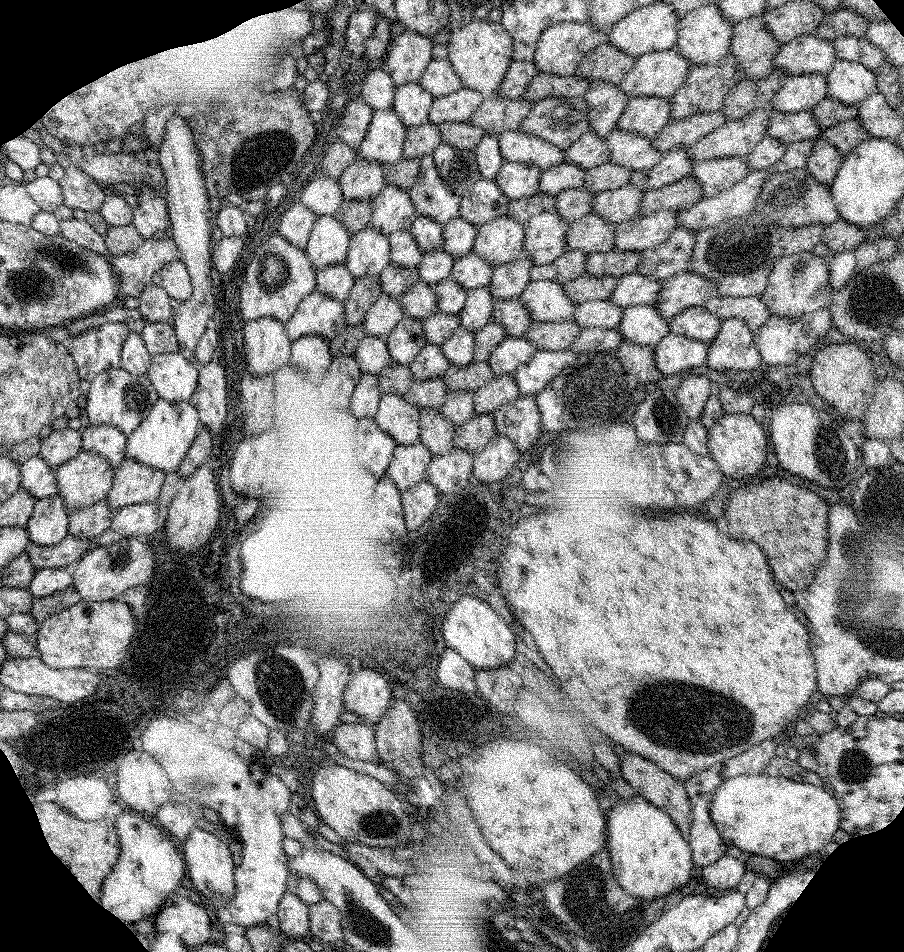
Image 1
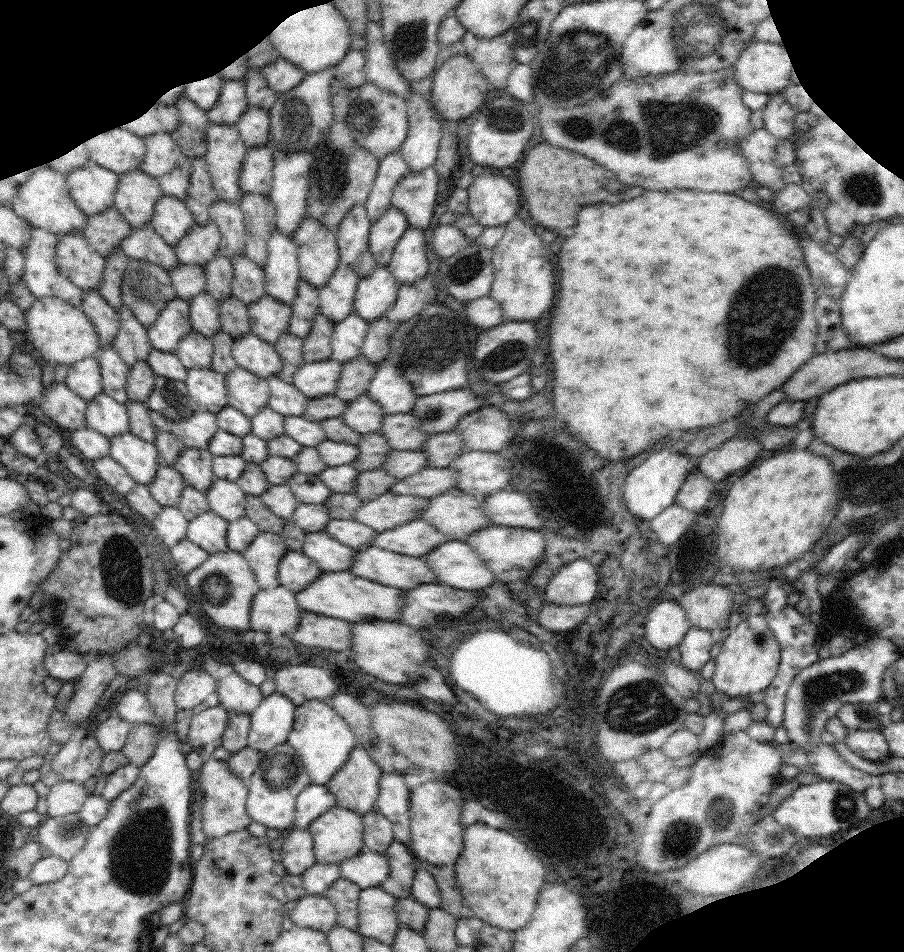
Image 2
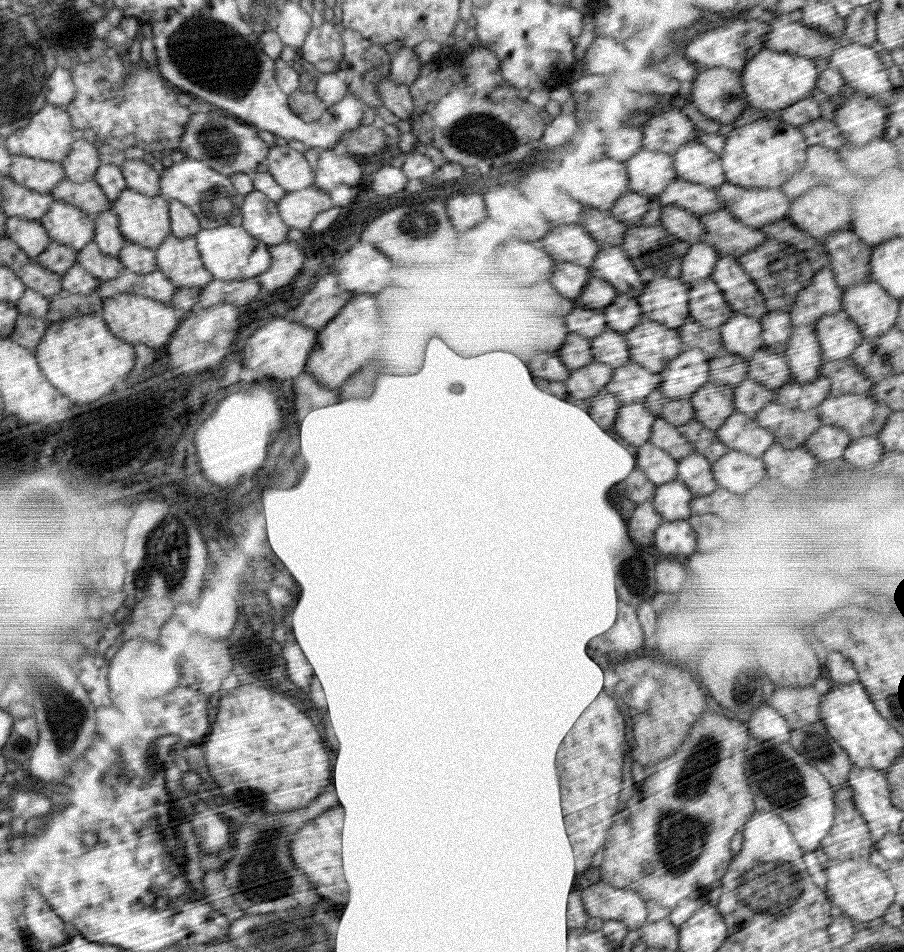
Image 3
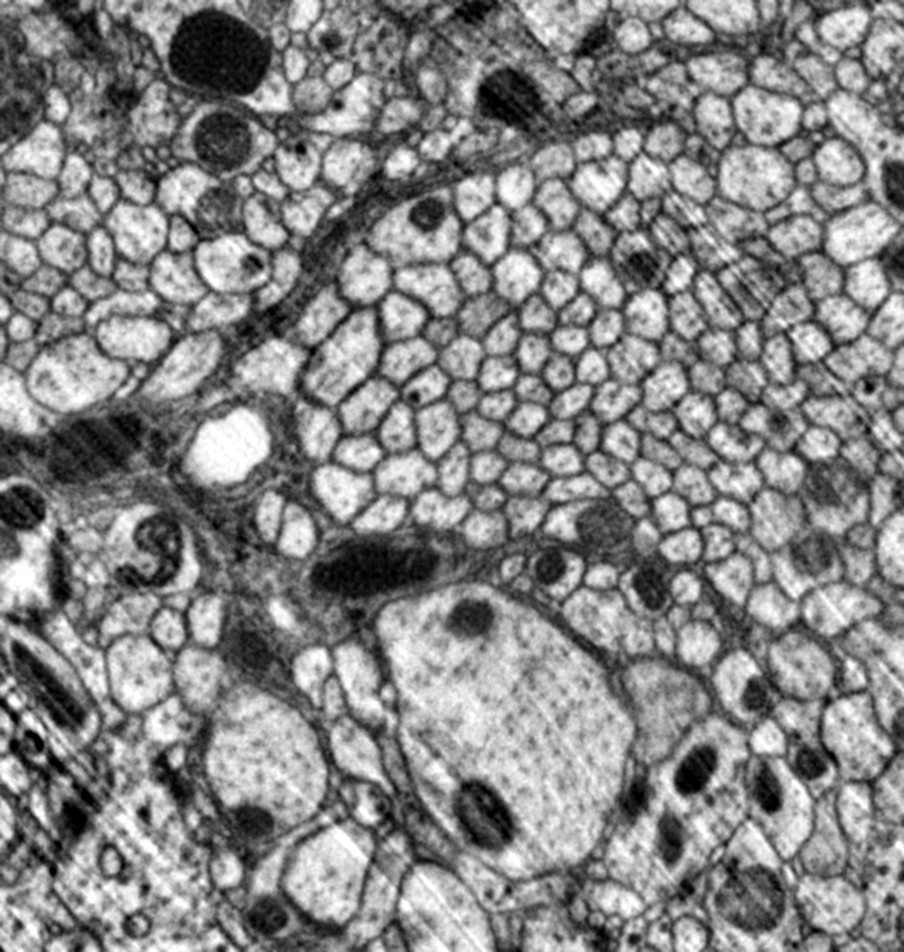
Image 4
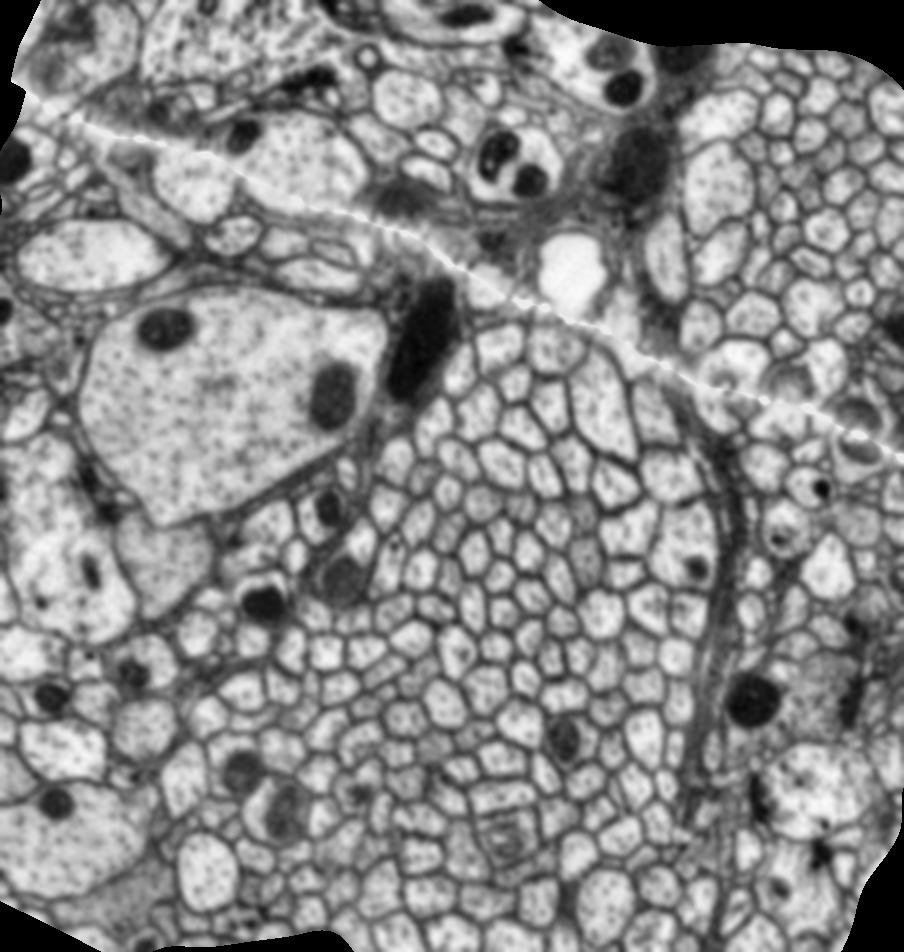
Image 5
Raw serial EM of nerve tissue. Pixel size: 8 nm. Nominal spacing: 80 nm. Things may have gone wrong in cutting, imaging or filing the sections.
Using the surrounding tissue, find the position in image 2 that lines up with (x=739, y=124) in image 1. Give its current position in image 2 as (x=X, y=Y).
(x=208, y=140)

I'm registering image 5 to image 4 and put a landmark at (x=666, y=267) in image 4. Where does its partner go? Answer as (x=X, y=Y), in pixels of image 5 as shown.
(x=558, y=773)

